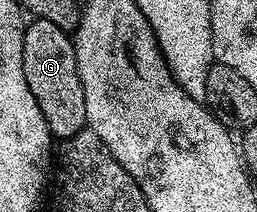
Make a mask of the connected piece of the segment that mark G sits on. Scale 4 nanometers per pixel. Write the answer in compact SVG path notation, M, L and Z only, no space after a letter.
M44 18L28 21L23 32L23 67L25 84L29 84L29 92L33 92L33 100L37 100L37 108L41 108L41 116L45 116L52 135L62 140L85 129L85 92L77 72L72 35Z

